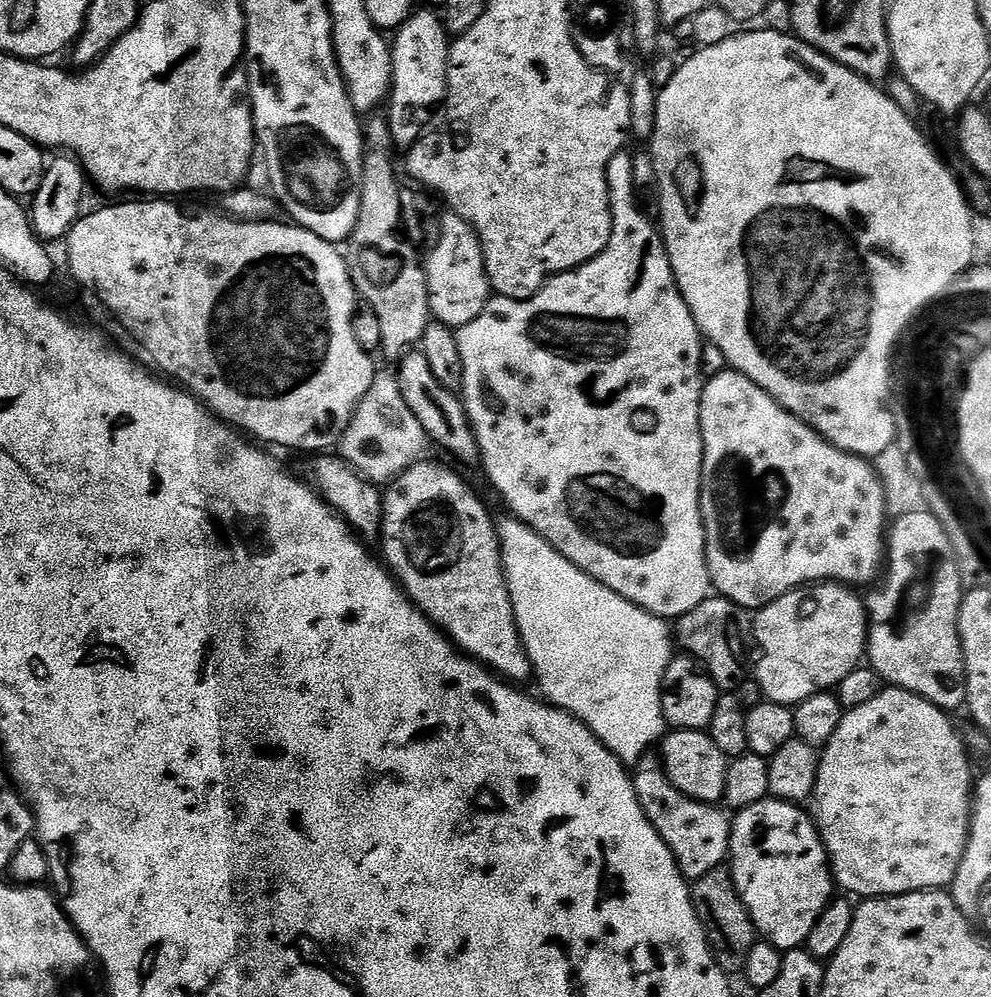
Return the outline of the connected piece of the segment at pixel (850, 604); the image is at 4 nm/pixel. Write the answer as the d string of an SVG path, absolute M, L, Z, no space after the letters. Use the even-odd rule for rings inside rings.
M826 580L818 584L805 584L782 598L759 609L752 620L754 644L760 647L760 661L755 661L756 680L764 691L763 699L773 704L795 706L819 692L839 689L842 678L861 667L868 646L868 614L865 601L855 587Z

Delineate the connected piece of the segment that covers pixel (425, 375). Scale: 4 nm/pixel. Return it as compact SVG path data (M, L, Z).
M412 350L399 361L398 379L400 381L400 393L410 406L414 418L422 422L422 430L427 434L429 441L440 448L445 448L456 460L464 464L480 464L480 447L476 442L476 435L472 430L472 424L468 420L468 412L464 409L463 399L457 393L446 390L430 370L430 362L426 362L424 353Z

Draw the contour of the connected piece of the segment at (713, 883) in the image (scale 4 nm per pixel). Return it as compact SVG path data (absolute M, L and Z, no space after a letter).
M721 866L702 874L702 878L691 881L692 905L701 924L708 933L708 944L712 948L712 957L723 972L739 973L752 947L758 943L758 933L738 890L734 878L727 867Z

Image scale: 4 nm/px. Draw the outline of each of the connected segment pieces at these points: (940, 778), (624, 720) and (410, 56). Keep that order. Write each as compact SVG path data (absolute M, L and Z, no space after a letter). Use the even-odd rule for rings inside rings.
M885 687L870 702L857 708L847 709L838 722L838 730L834 730L834 738L824 745L819 753L820 765L818 778L812 791L810 812L816 821L816 829L820 831L820 841L824 843L824 851L828 854L828 862L832 869L835 883L840 884L848 893L856 898L879 898L882 896L901 896L907 892L926 892L944 890L951 885L954 874L958 874L958 866L964 857L967 846L970 813L970 789L974 783L972 774L973 761L965 747L965 737L952 725L953 717L944 709L934 706L926 698L905 688Z
M507 519L498 524L504 581L508 584L520 641L532 663L534 680L544 691L543 699L581 720L625 766L636 765L666 728L660 687L674 655L673 629L661 617L634 606L622 594L614 594L610 586L602 586L602 582L578 570L570 558L558 554L529 524Z
M413 11L408 19L395 29L393 36L396 37L391 37L390 40L392 87L386 101L386 127L391 143L396 143L401 150L411 148L424 135L433 119L432 108L439 109L448 94L450 35L444 28L443 19L437 13L435 16L432 12L420 11Z

